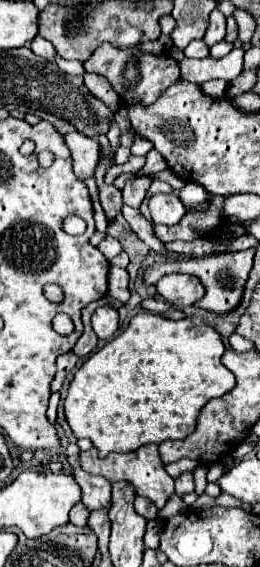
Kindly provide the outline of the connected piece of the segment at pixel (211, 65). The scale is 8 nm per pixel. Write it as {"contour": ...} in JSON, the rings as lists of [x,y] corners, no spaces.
{"contour":[[[235,47],[229,55],[221,59],[213,59],[213,57],[187,59],[185,57],[179,65],[181,65],[181,77],[197,85],[203,85],[205,81],[211,81],[211,79],[231,81],[243,71],[243,51],[241,47]]]}

